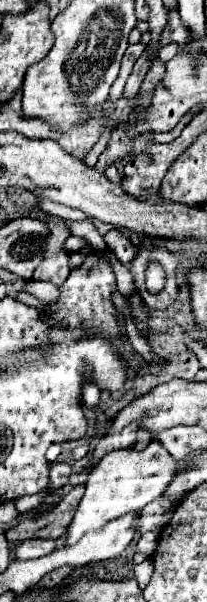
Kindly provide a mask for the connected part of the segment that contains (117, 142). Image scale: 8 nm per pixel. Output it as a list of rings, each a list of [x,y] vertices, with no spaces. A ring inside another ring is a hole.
[[[119,127],[119,131],[115,131],[115,135],[111,135],[111,141],[107,143],[107,149],[99,157],[99,163],[97,163],[95,169],[105,171],[107,165],[111,165],[111,163],[119,161],[121,157],[129,155],[131,149],[133,149],[133,141],[127,139],[127,135],[123,135],[123,127]]]

